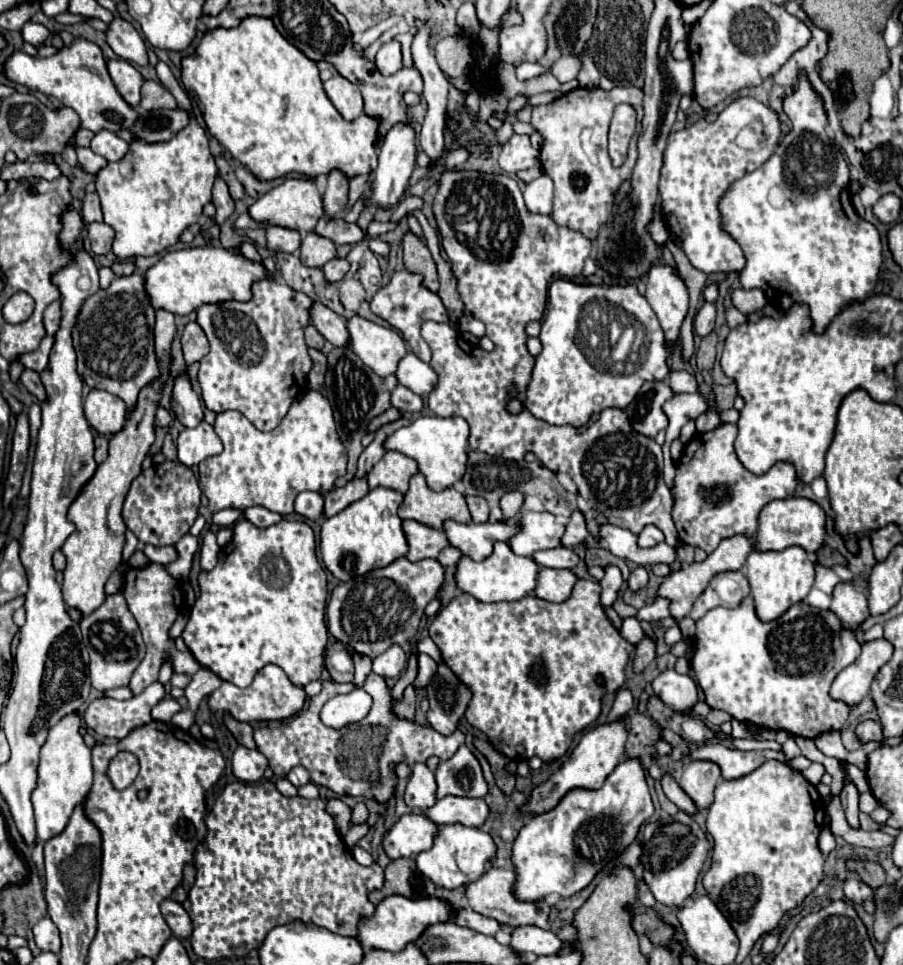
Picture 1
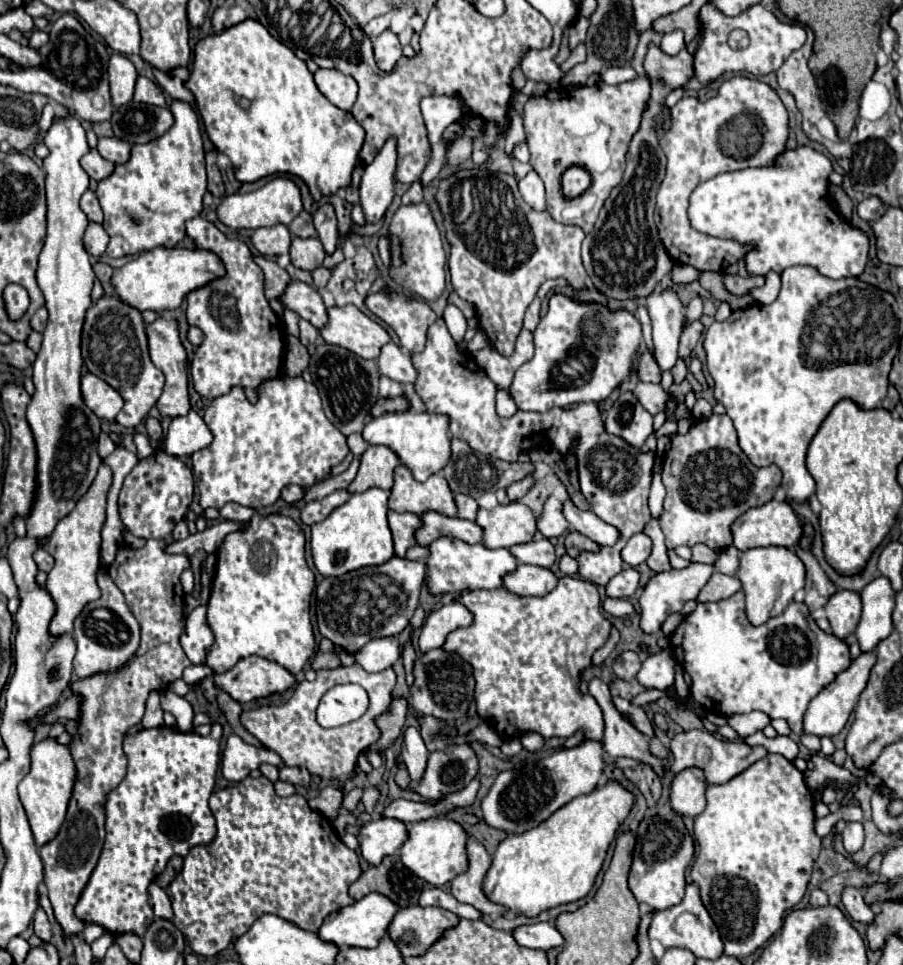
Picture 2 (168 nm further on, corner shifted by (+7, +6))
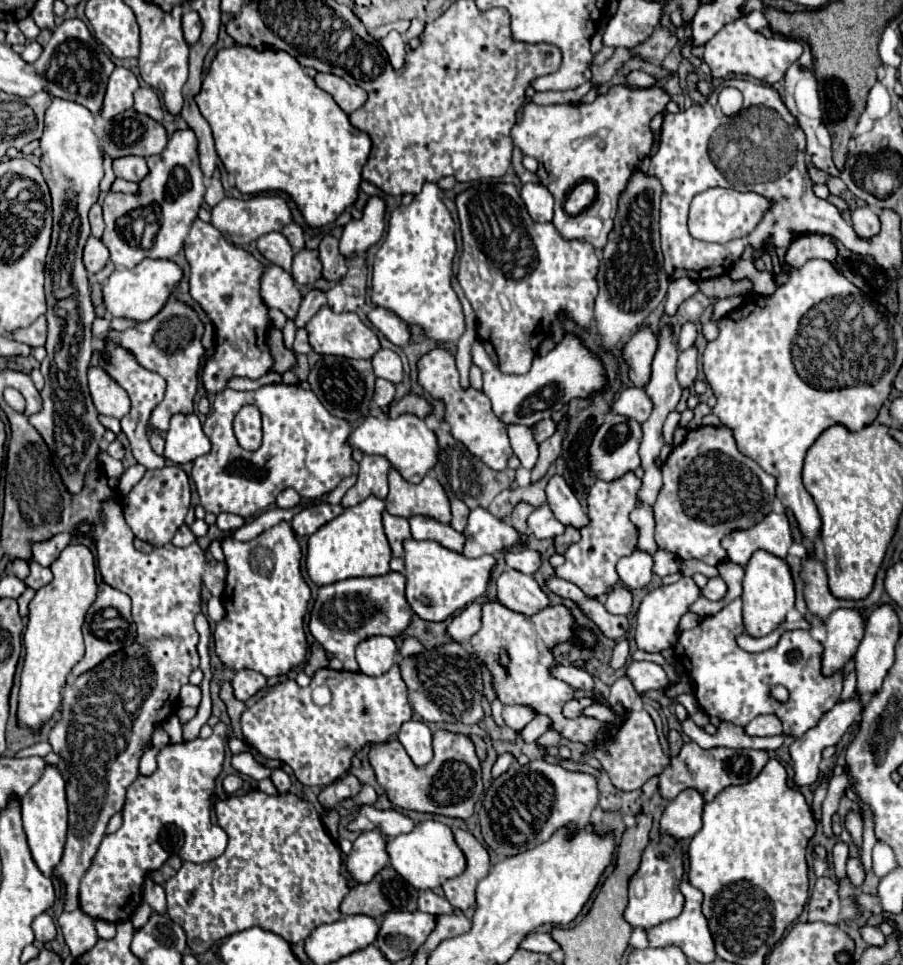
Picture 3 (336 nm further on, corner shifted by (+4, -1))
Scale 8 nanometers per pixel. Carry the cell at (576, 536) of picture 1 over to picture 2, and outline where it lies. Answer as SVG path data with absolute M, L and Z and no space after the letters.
M551 496L545 502L545 510L539 518L537 528L545 538L555 538L555 536L565 534L569 530L569 522L563 516L563 502L559 502L555 496Z

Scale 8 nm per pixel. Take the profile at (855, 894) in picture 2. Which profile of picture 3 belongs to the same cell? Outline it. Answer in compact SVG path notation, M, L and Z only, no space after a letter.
M862 927L862 939L874 947L882 947L886 943L886 937L878 927Z

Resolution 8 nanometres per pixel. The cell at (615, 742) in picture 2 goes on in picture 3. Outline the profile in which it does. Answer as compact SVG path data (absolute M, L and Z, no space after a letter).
M556 663L556 665L550 669L550 673L552 673L556 679L572 685L574 689L586 689L586 687L592 689L592 687L594 687L592 675L586 673L584 669L576 669L576 667L572 667L572 665Z

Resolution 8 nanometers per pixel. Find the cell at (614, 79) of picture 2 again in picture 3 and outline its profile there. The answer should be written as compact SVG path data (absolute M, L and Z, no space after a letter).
M632 71L632 73L628 73L628 83L636 85L636 87L650 87L656 83L656 77L646 75L642 71Z

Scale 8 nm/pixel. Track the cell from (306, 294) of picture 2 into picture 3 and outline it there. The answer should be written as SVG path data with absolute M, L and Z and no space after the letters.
M268 265L264 269L260 277L260 295L268 307L280 309L288 319L296 315L302 301L292 275L282 271L278 265Z

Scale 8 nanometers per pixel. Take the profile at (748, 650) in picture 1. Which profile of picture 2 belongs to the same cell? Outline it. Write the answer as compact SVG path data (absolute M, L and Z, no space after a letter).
M741 590L727 600L697 604L697 608L683 618L671 636L671 650L693 680L691 696L707 710L715 710L723 716L759 710L769 718L787 720L795 734L803 730L803 714L809 700L851 664L851 654L845 640L837 638L835 634L825 634L815 624L809 608L803 602L791 602L783 614L761 626L753 626L745 616L745 594Z

